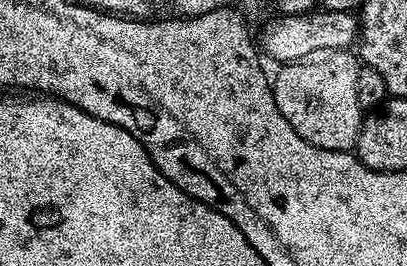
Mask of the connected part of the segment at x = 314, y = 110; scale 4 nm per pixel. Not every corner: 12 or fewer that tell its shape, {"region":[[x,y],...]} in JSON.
{"region":[[349,51],[280,66],[275,107],[307,143],[349,151],[363,110]]}

